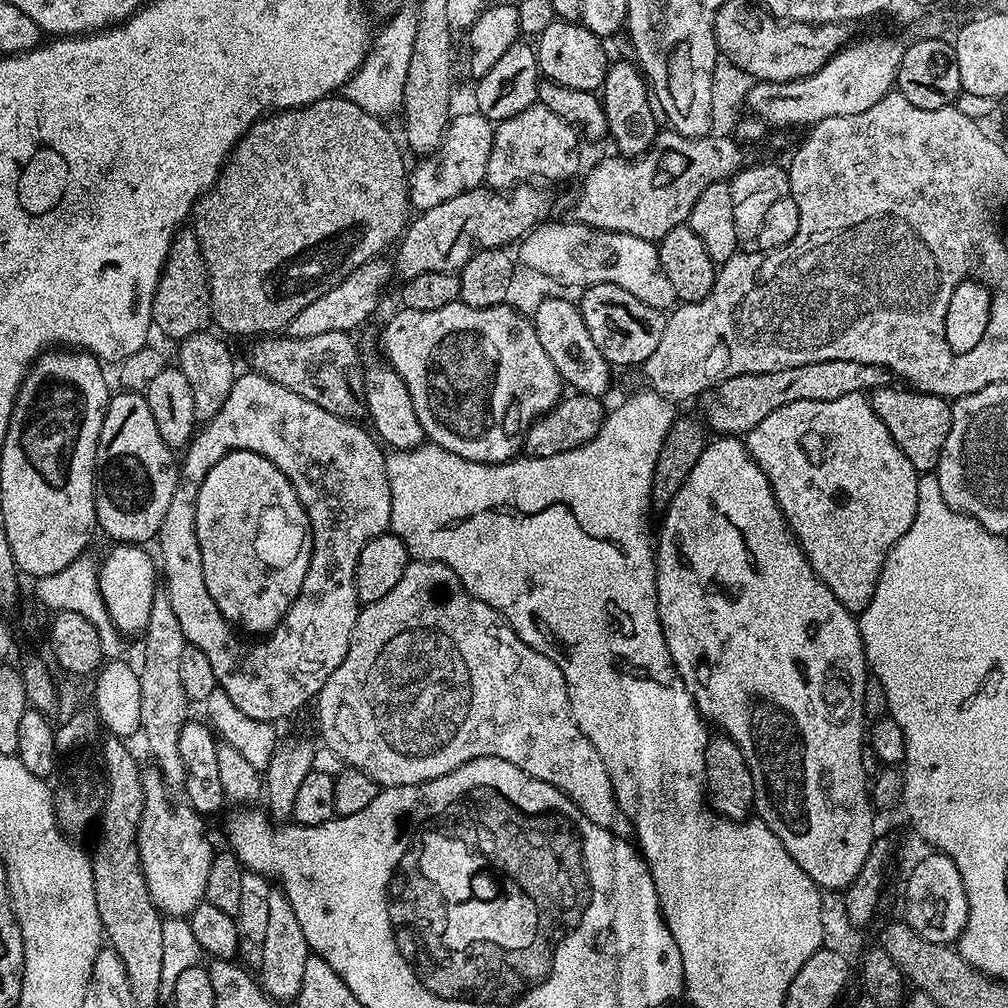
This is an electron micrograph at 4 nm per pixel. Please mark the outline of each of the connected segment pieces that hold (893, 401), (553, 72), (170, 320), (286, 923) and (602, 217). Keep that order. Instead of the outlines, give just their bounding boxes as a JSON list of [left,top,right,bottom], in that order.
[[870,387,952,473],[538,18,610,92],[152,230,213,342],[258,886,310,1005],[575,130,741,242]]

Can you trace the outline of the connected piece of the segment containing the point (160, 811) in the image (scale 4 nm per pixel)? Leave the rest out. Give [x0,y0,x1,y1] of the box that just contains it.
[136,775,214,917]

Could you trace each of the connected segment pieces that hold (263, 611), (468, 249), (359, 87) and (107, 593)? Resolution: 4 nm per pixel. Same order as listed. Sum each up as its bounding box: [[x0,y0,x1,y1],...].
[[196,451,312,634],[394,182,548,281],[342,15,417,118],[98,546,158,633]]

